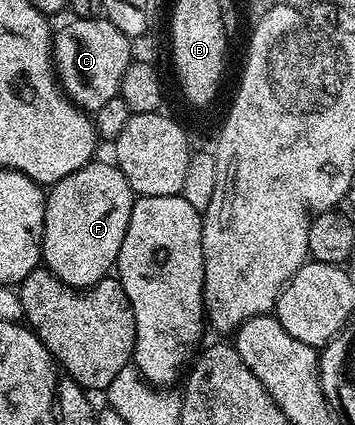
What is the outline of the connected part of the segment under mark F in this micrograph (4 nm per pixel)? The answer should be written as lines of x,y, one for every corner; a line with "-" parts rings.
91,161
52,184
45,201
45,232
41,238
44,266
55,278
78,289
94,287
114,270
135,206
127,177
112,162
97,162

